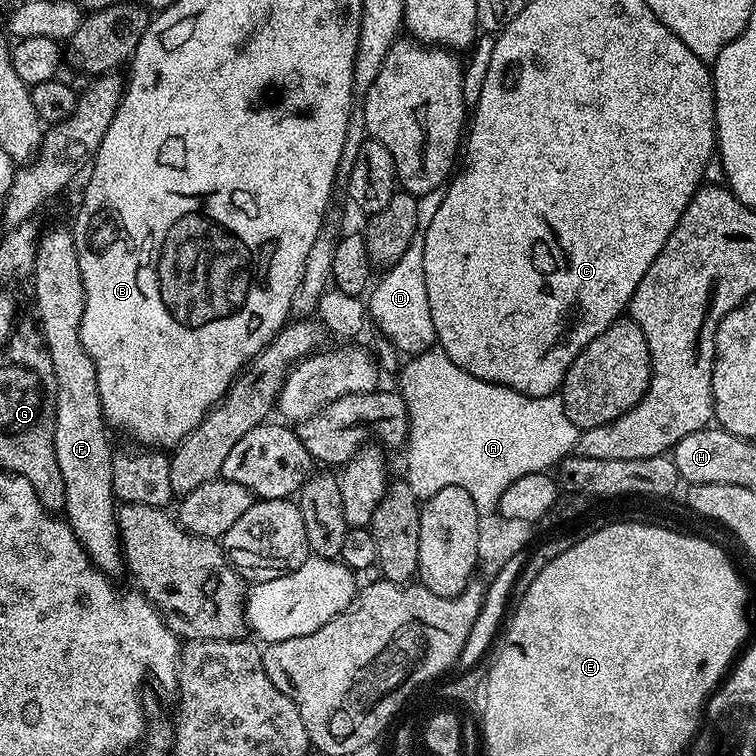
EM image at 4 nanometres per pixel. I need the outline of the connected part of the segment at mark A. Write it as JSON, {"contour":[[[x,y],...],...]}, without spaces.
{"contour":[[[433,346],[426,352],[415,353],[409,360],[412,361],[400,372],[398,391],[408,411],[408,439],[406,441],[408,476],[406,476],[406,482],[410,486],[410,490],[414,490],[417,498],[427,498],[438,494],[438,490],[446,490],[446,486],[462,486],[462,490],[466,490],[466,494],[470,494],[470,498],[474,498],[474,506],[480,513],[495,513],[499,509],[502,494],[506,494],[506,486],[510,486],[510,482],[518,482],[518,478],[526,478],[526,474],[548,472],[555,469],[560,461],[575,449],[578,430],[574,426],[574,422],[570,422],[570,418],[564,409],[564,399],[559,394],[527,396],[524,392],[519,392],[513,388],[507,388],[501,384],[492,384],[482,378],[474,378],[474,374],[454,366],[454,362],[450,362],[450,358],[438,346]]]}

